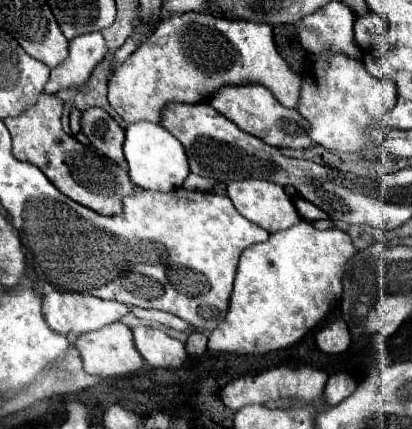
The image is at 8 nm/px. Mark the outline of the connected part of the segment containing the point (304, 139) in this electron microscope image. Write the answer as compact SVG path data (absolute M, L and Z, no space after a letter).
M235 85L223 87L211 97L211 107L223 117L231 119L241 131L247 131L273 147L291 147L291 149L311 149L315 141L309 137L309 123L295 109L287 109L271 95L263 85Z

